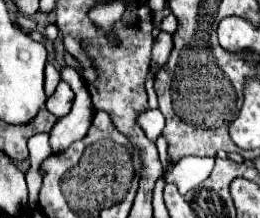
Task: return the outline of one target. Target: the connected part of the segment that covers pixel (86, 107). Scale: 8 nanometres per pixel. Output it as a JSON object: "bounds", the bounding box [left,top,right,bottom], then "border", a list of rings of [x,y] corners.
{"bounds":[51,65,95,153],"border":[[[65,65],[61,69],[61,79],[71,85],[71,89],[75,93],[75,101],[73,101],[73,107],[71,107],[69,115],[59,119],[55,123],[55,127],[51,129],[51,149],[53,149],[53,153],[61,153],[73,141],[83,139],[89,125],[91,125],[93,113],[95,113],[93,103],[91,103],[91,95],[87,91],[81,75],[73,67]]]}

